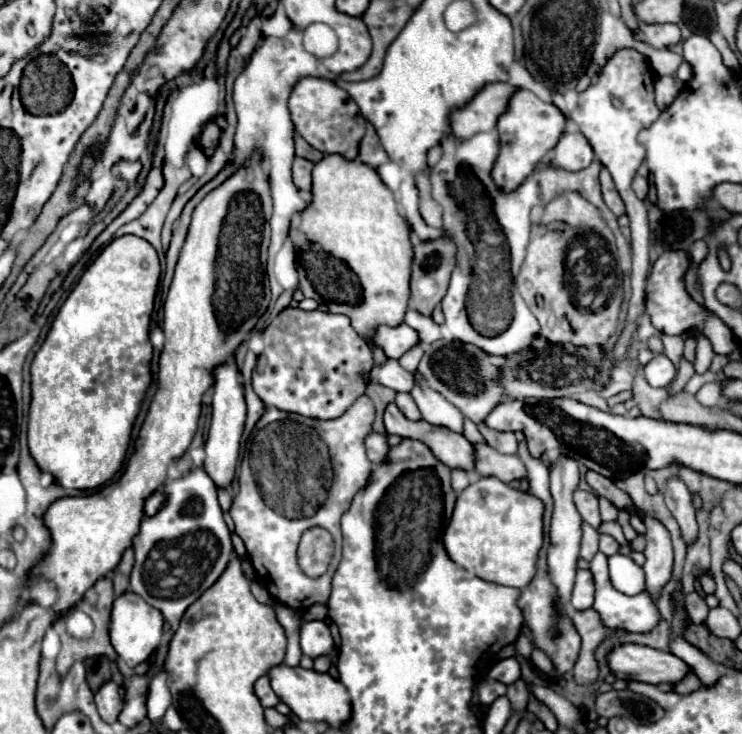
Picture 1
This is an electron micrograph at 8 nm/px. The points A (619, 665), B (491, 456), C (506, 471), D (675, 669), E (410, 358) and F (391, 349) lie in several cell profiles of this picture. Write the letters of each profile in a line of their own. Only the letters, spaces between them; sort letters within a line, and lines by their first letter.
A D
B C
E
F

